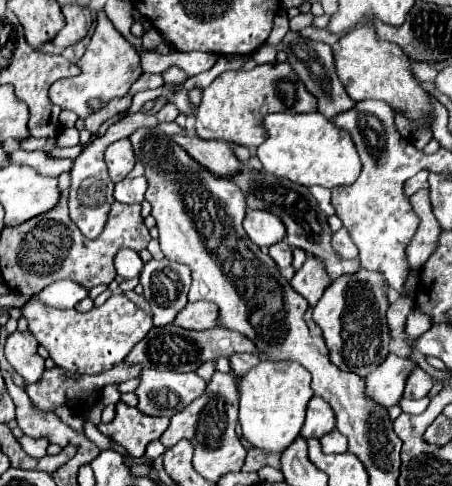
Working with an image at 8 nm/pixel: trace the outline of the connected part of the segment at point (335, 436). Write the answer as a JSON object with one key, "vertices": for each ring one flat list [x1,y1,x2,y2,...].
{"vertices":[[337,429,325,433,319,441,321,441,323,453,345,453,347,451,347,439]]}

